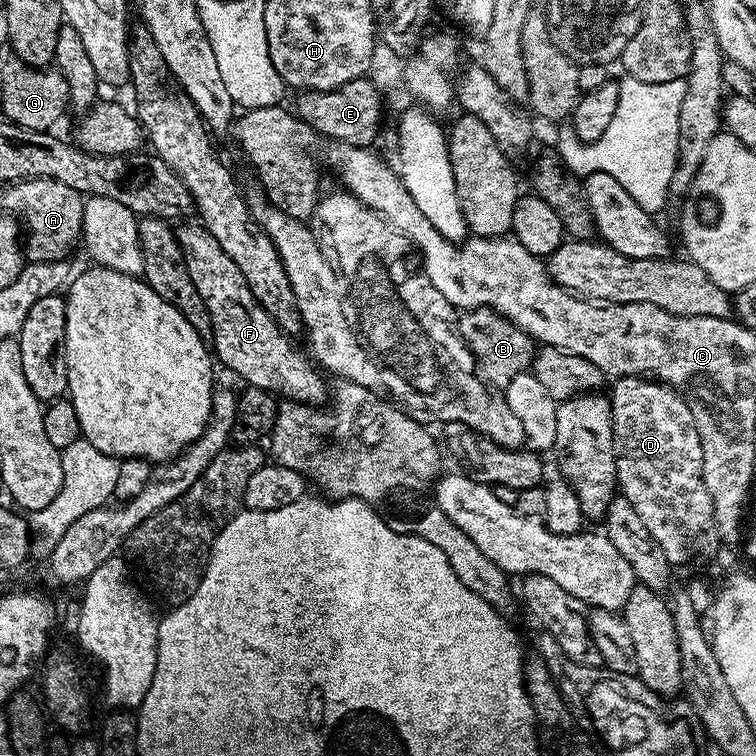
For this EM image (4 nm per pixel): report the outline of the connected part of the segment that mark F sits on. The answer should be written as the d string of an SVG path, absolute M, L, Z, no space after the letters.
M195 223L177 227L175 233L178 246L186 258L186 270L190 270L190 282L194 282L198 294L202 294L202 302L206 302L206 310L210 310L210 318L214 326L214 338L210 344L214 349L215 359L219 363L221 360L234 375L241 376L245 380L243 382L245 385L261 388L285 400L296 400L299 404L323 405L330 396L330 384L328 388L327 382L324 381L325 373L317 367L307 351L299 352L288 341L291 340L289 333L285 332L277 324L276 319L254 298L246 278L242 278L242 270L238 270L234 258L230 258L230 254L226 254L226 250L218 246L214 234L210 234L210 230L206 230L203 223Z

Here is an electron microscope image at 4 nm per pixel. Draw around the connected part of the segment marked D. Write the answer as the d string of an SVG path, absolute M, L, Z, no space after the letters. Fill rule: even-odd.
M622 376L613 384L616 385L613 386L612 392L610 391L610 399L612 401L612 429L616 443L616 482L619 495L625 496L630 502L630 506L634 506L634 510L638 514L638 518L642 518L646 530L650 530L650 538L654 538L654 542L658 542L658 546L662 546L662 554L666 554L669 565L676 567L684 564L704 564L707 560L714 559L716 551L721 551L722 545L714 522L714 502L710 498L702 478L702 462L704 461L702 458L702 442L698 434L698 426L694 422L694 414L690 414L690 406L673 388L651 378Z

